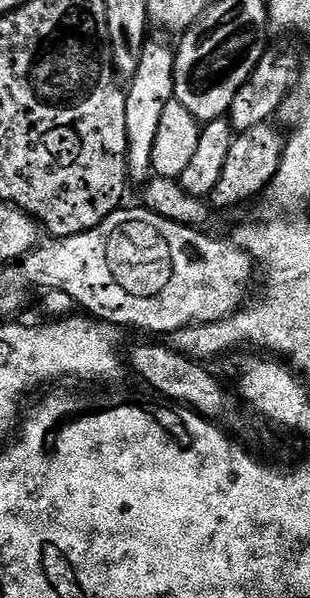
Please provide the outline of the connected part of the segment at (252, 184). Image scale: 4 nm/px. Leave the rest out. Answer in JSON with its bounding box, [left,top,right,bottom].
[208,122,287,208]

